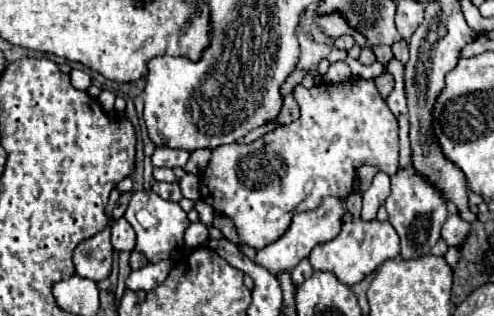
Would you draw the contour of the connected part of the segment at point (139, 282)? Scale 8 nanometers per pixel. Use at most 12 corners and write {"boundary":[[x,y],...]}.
{"boundary":[[172,261],[150,263],[132,271],[126,287],[150,293],[166,279]]}

